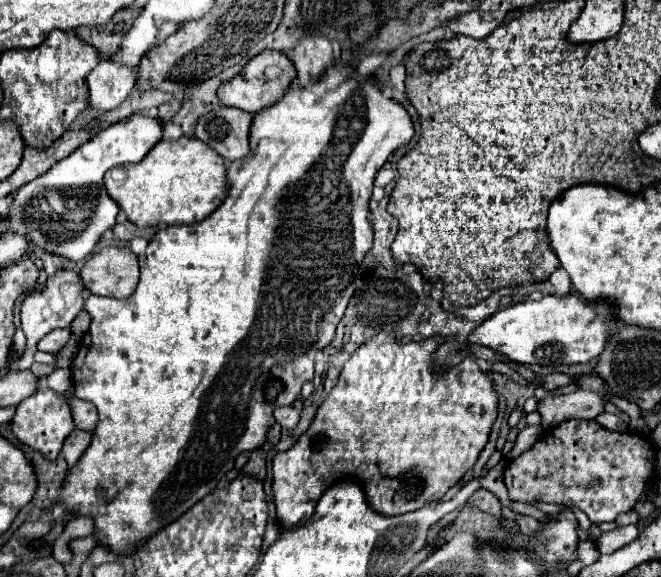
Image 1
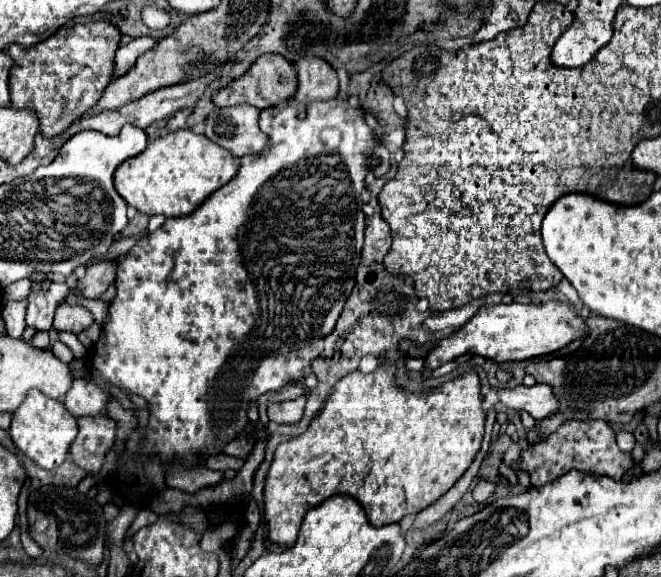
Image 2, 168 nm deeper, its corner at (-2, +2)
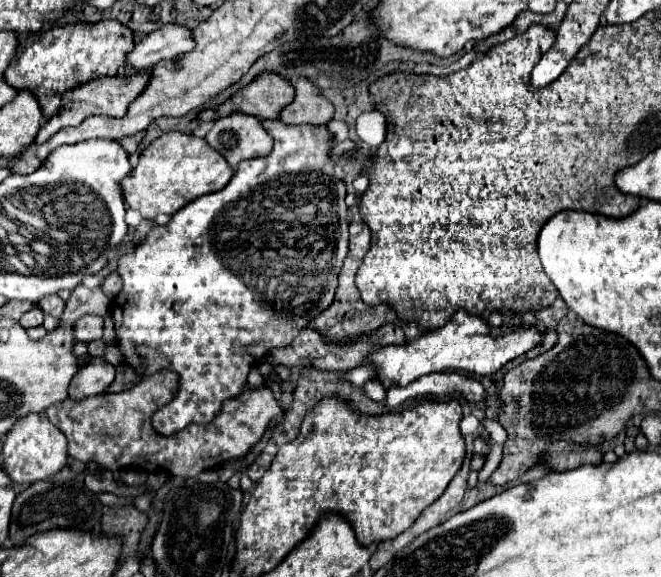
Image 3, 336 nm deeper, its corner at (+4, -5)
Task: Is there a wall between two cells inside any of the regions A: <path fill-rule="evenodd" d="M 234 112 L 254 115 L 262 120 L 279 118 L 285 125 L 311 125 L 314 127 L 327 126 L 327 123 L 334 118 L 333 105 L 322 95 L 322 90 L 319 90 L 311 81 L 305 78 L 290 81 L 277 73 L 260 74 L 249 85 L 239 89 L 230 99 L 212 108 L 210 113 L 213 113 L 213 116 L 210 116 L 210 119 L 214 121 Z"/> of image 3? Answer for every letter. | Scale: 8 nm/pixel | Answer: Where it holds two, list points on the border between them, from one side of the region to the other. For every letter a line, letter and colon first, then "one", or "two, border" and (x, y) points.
A: two, border (293, 81), (294, 96), (292, 101), (280, 111), (278, 117)

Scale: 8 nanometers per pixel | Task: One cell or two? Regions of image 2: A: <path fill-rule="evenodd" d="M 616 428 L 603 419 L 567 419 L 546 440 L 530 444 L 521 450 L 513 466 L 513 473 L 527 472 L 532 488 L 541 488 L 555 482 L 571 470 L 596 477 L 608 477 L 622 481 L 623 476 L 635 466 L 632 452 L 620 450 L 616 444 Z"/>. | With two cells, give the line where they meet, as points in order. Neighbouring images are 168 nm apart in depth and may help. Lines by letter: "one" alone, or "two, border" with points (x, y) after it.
A: one

